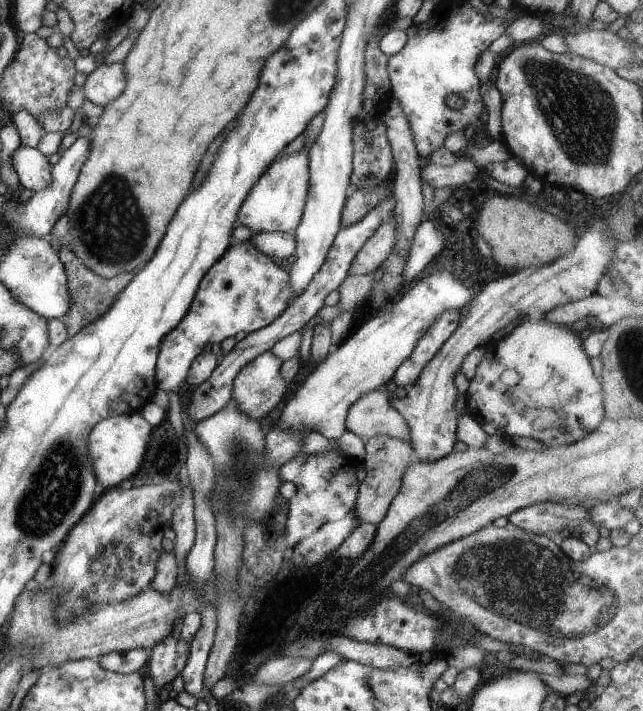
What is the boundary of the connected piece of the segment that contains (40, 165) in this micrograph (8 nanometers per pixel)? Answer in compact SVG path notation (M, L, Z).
M19 145L11 154L11 164L17 173L20 189L40 191L52 180L52 164L37 149Z

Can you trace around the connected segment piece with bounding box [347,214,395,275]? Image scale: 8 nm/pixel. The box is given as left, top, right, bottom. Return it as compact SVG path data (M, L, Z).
M394 215L385 219L363 243L353 257L348 275L366 275L374 270L387 258L395 244Z

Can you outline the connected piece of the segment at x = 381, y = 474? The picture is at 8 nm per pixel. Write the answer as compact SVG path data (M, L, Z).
M382 434L364 441L364 477L360 481L355 506L352 508L358 523L378 525L387 512L389 503L400 491L401 477L411 462L412 448L404 440Z

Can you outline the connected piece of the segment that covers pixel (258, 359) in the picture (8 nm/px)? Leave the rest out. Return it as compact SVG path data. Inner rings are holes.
M265 351L252 358L237 374L232 382L231 401L236 409L243 413L245 417L256 421L267 415L275 406L285 392L285 385L288 383L281 378L280 366L282 361Z

